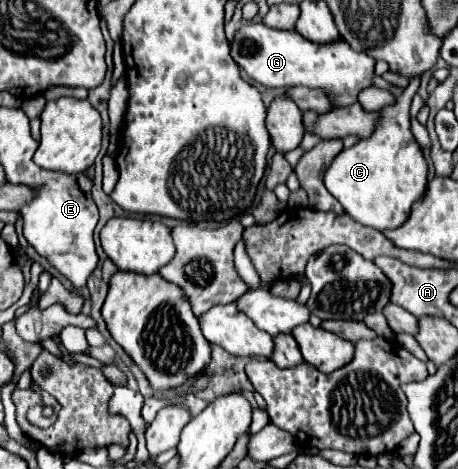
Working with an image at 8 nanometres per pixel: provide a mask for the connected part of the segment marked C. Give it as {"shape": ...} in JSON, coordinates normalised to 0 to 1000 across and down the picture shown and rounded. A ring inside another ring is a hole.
{"shape":[[[908,162],[886,183],[882,200],[869,205],[865,222],[834,230],[834,252],[817,286],[799,299],[782,299],[769,316],[747,320],[707,371],[716,409],[747,443],[777,473],[825,495],[878,482],[900,452],[900,435],[917,426],[934,401],[934,350],[895,281],[895,217],[904,200]]]}

